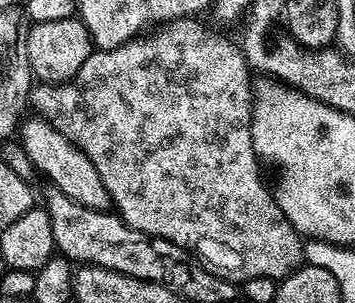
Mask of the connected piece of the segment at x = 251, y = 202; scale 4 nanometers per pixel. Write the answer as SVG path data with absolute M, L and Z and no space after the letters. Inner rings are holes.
M196 17L183 18L177 22L168 23L164 28L158 29L148 36L138 36L132 42L124 42L114 50L94 49L93 54L87 56L83 68L79 68L79 72L71 81L38 85L32 91L31 102L33 106L37 105L38 110L36 111L45 121L51 123L59 132L63 132L63 136L67 136L67 140L74 142L89 157L91 164L95 164L95 172L99 172L99 176L103 180L105 191L109 193L110 203L128 226L144 234L150 234L153 238L171 240L171 244L189 251L190 255L200 259L214 274L229 282L243 284L255 276L267 276L280 280L288 276L290 270L295 270L302 265L303 238L289 223L287 216L283 216L266 179L265 182L261 179L263 170L258 163L251 136L251 124L253 123L251 94L249 98L251 70L236 41L232 42L229 38L219 38L215 34L207 34L197 21Z

